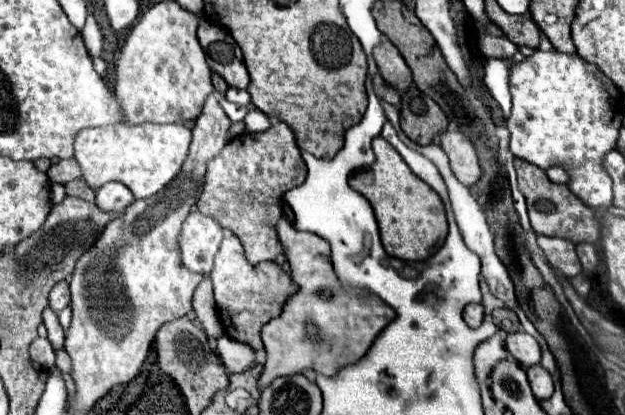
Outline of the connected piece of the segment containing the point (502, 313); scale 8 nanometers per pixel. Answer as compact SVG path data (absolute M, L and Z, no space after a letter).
M496 309L492 313L492 319L494 319L494 323L498 327L502 327L502 321L508 319L512 323L512 329L520 329L520 321L518 321L518 317L516 317L516 313L512 309Z

